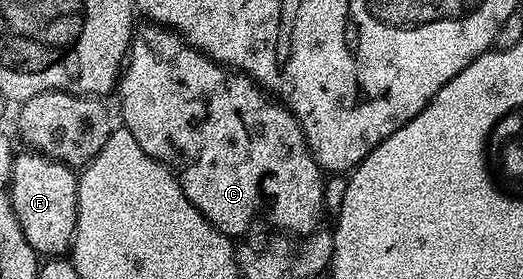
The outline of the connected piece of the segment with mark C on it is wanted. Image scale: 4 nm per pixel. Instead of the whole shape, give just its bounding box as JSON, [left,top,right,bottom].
[115,22,326,238]

